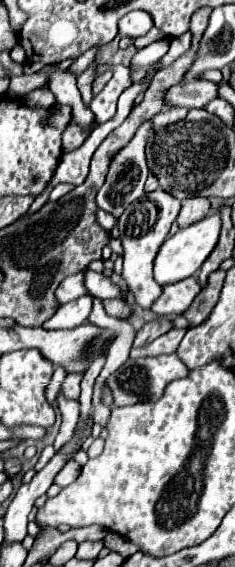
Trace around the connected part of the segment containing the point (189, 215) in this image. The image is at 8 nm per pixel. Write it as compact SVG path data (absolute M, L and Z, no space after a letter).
M191 197L191 199L185 199L183 201L183 207L177 215L177 225L183 229L183 227L189 227L193 223L197 223L199 219L205 219L211 211L211 203L209 199L203 199L203 197Z

